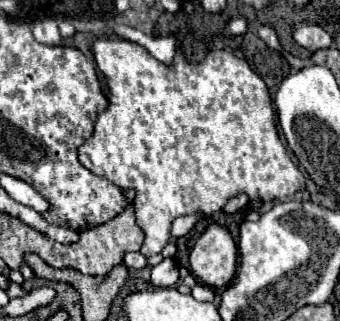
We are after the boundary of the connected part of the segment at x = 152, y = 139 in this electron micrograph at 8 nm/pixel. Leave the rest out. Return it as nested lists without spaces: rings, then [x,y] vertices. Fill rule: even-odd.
[[[101,37],[92,44],[92,54],[94,54],[94,60],[96,60],[96,66],[98,70],[104,74],[106,78],[106,84],[108,84],[108,90],[110,90],[110,106],[106,108],[106,112],[102,112],[96,120],[96,126],[94,126],[94,132],[92,136],[78,148],[78,160],[94,174],[98,176],[104,176],[108,178],[110,182],[114,182],[116,186],[122,186],[122,188],[136,188],[138,196],[134,200],[134,206],[136,206],[136,222],[140,224],[140,228],[144,230],[146,238],[144,238],[144,244],[140,248],[140,252],[150,258],[152,254],[160,254],[164,244],[168,242],[170,238],[170,222],[176,218],[176,216],[182,216],[182,214],[190,214],[190,212],[202,212],[204,216],[208,214],[214,214],[218,210],[222,210],[222,206],[226,204],[226,200],[238,192],[244,192],[248,194],[250,198],[262,198],[264,202],[270,202],[270,200],[286,200],[290,196],[294,196],[302,186],[304,186],[304,174],[296,168],[296,164],[292,162],[292,158],[288,156],[288,150],[284,148],[280,136],[278,136],[278,128],[276,128],[276,122],[274,122],[274,108],[272,108],[272,100],[270,100],[270,94],[268,94],[268,88],[264,84],[264,80],[248,66],[246,60],[240,60],[236,58],[234,54],[226,52],[226,50],[212,50],[206,60],[198,66],[190,66],[182,52],[176,52],[176,58],[174,58],[174,66],[168,68],[164,66],[162,62],[158,62],[156,58],[152,58],[146,50],[140,50],[138,44],[134,42],[128,42],[128,40],[118,38],[112,39],[110,37]]]

